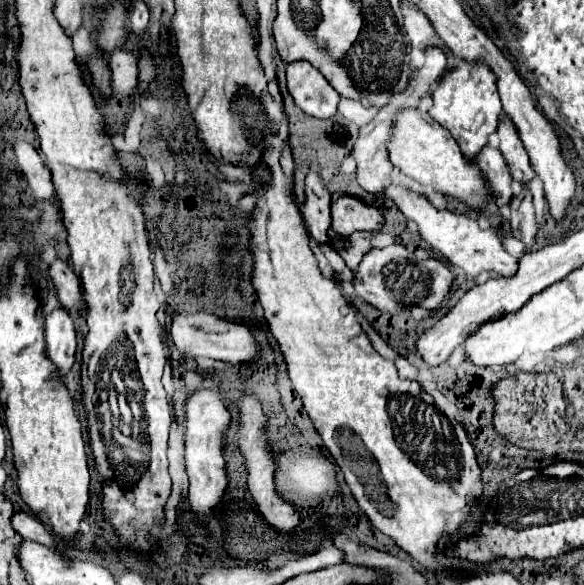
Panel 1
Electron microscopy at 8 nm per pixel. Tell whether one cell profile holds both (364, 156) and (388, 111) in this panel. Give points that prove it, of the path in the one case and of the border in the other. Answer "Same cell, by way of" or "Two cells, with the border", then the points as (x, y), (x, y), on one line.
Same cell, by way of (375, 134)

